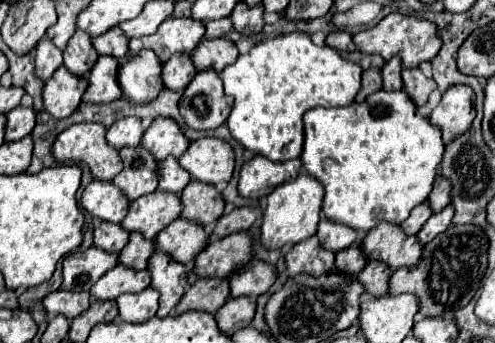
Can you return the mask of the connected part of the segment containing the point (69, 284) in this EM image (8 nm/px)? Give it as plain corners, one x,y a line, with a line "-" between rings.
99,247
71,253
63,259
63,289
89,291
99,277
117,265
117,253
107,253

